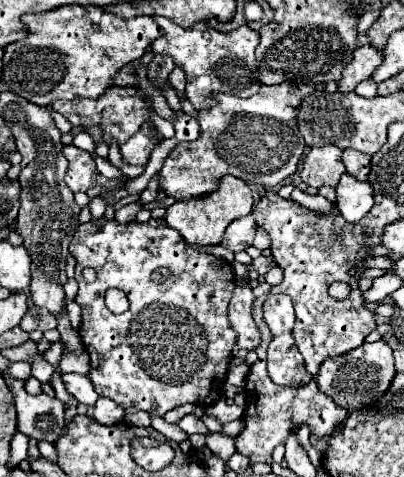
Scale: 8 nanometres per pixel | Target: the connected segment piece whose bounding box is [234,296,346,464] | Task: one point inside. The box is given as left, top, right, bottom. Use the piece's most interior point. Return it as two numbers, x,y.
273,412

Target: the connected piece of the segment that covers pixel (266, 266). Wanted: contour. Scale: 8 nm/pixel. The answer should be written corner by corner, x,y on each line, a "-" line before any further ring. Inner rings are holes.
258,256
256,260
252,260
250,264
248,264
247,269
254,269
260,275
265,275
270,268
274,266
274,260
272,258
266,258
266,256

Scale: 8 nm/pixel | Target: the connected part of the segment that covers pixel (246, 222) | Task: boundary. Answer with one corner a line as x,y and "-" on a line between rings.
252,216
238,218
238,220
234,220
234,222
226,228
224,238
222,238
220,246
228,248
230,252
246,250
248,246
252,246
254,232
256,232
256,222
254,222
254,218
252,218

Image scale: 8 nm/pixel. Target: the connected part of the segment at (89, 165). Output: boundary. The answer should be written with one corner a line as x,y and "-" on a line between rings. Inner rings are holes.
74,144
64,146
64,156
68,160
68,172
66,172
66,184
72,192
80,192
80,190
88,190
92,186
92,182
98,176
96,164
94,164
94,156
86,150
76,148

